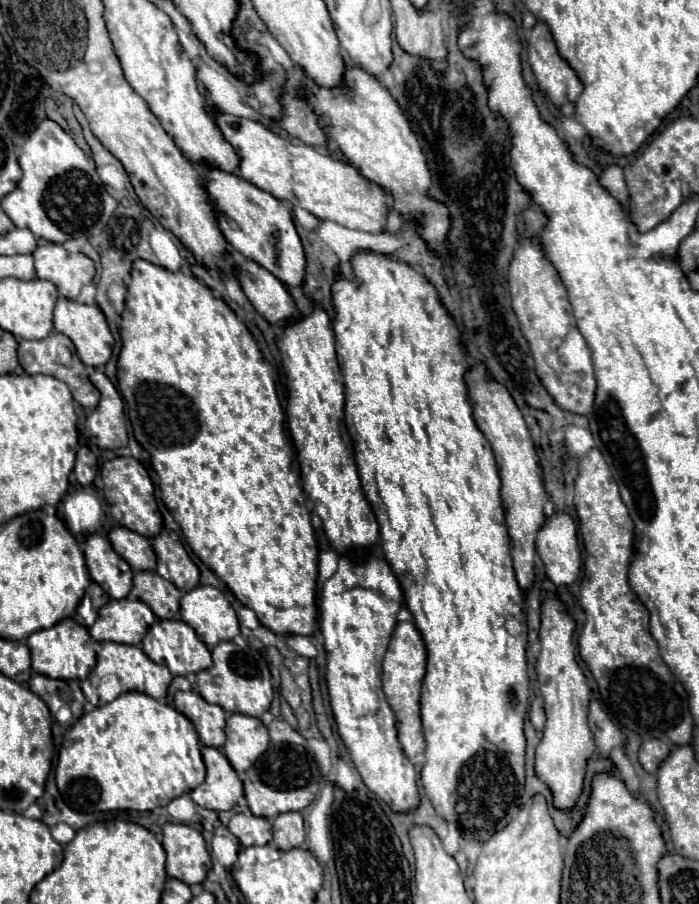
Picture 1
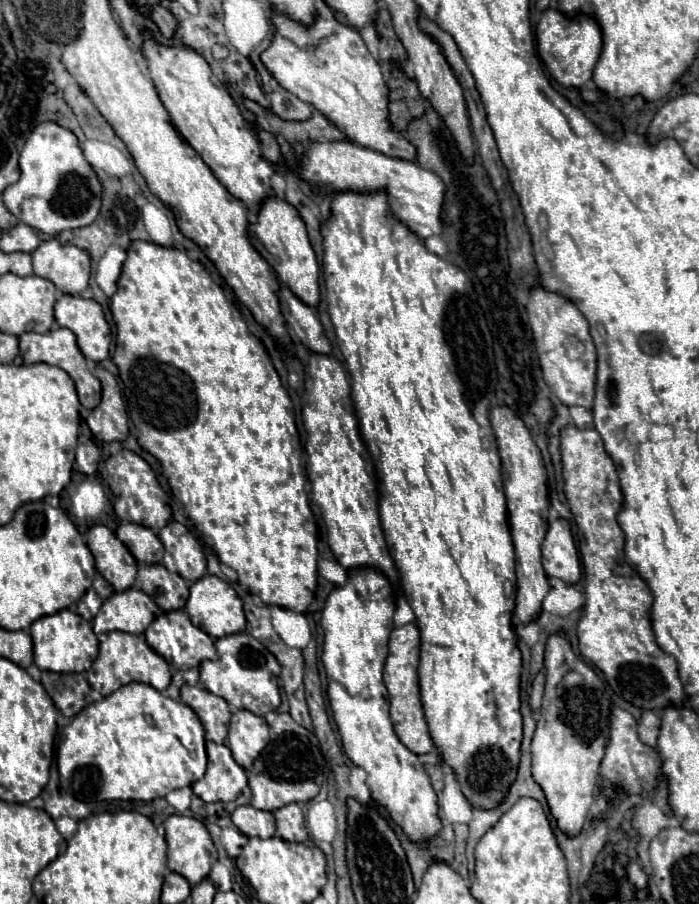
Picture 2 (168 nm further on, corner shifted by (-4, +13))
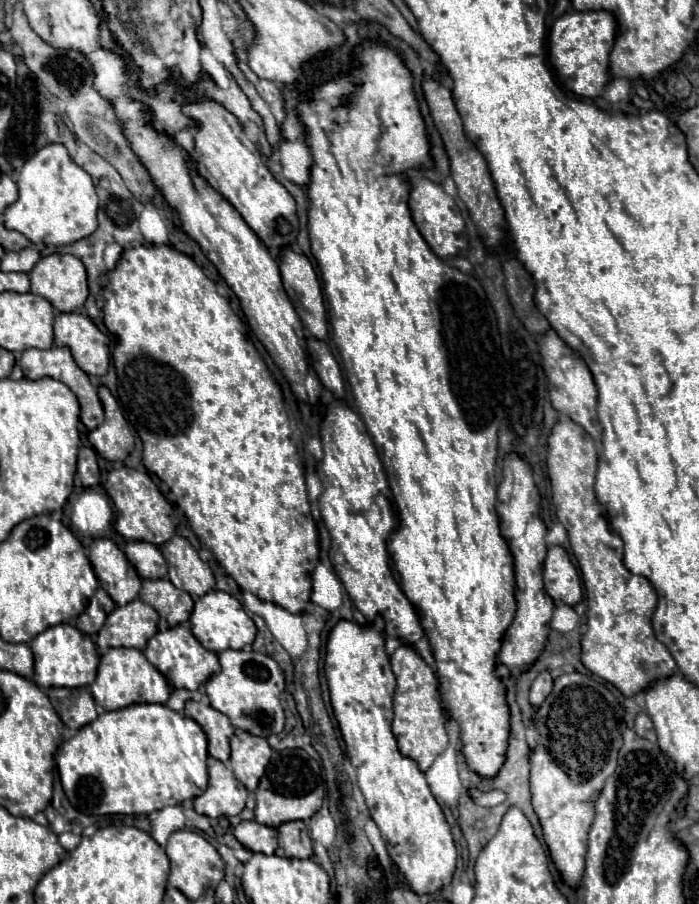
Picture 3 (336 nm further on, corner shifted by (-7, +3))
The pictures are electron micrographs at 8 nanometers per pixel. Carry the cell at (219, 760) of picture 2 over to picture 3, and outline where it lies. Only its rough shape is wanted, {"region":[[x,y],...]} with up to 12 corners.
{"region":[[208,758],[208,788],[194,810],[208,818],[240,814],[248,790],[232,768]]}

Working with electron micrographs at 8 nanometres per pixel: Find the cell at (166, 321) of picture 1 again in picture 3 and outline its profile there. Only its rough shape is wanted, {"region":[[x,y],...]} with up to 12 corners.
{"region":[[172,246],[104,286],[144,466],[244,592],[320,546],[282,392]]}

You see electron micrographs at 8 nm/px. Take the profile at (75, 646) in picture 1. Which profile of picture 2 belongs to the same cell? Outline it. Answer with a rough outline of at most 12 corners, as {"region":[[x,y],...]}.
{"region":[[71,610],[31,626],[39,670],[85,672],[97,658],[91,622]]}

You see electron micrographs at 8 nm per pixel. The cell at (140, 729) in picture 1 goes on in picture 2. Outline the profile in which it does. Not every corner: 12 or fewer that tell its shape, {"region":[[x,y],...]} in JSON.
{"region":[[133,682],[85,706],[57,744],[81,802],[201,780],[205,730]]}

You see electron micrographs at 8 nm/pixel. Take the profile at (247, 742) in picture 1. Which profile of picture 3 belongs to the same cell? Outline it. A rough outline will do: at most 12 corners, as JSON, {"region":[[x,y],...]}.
{"region":[[236,730],[230,764],[256,790],[272,754],[268,740]]}

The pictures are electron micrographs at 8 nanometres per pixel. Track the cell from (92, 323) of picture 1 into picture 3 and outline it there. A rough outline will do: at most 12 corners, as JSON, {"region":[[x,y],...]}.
{"region":[[60,312],[56,346],[90,376],[110,366],[110,338],[90,316]]}

